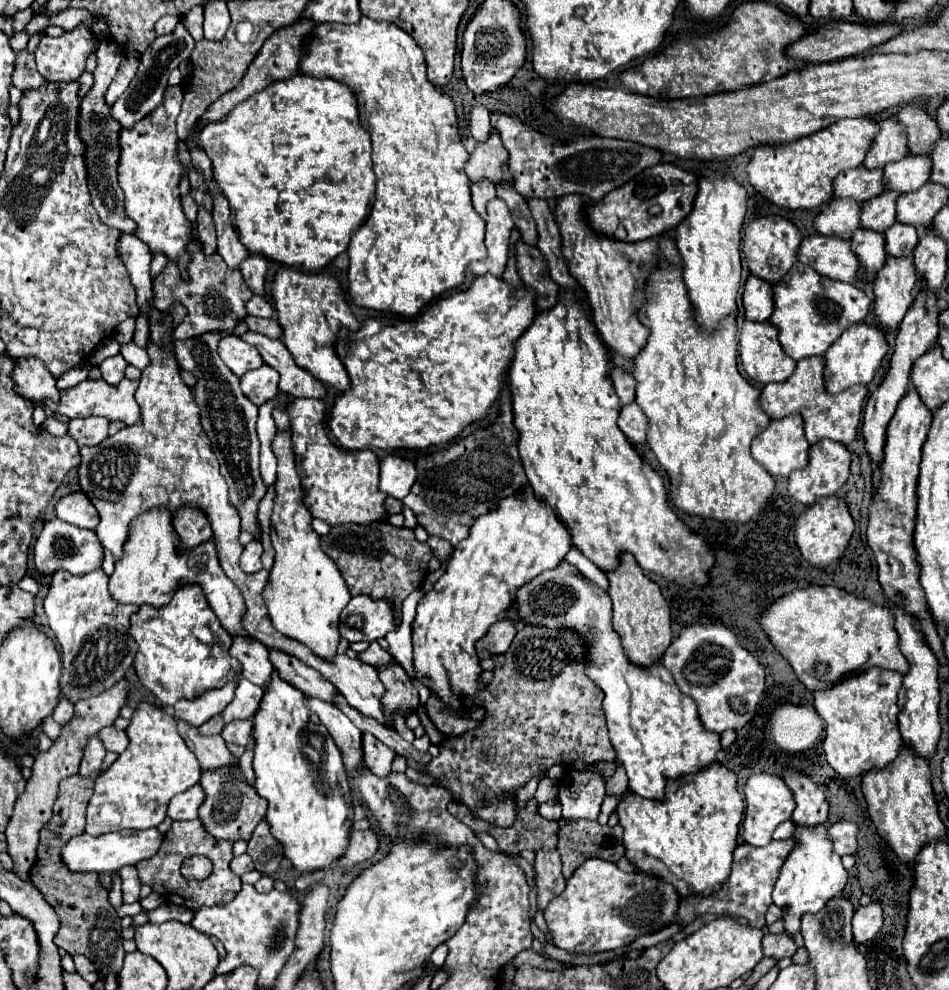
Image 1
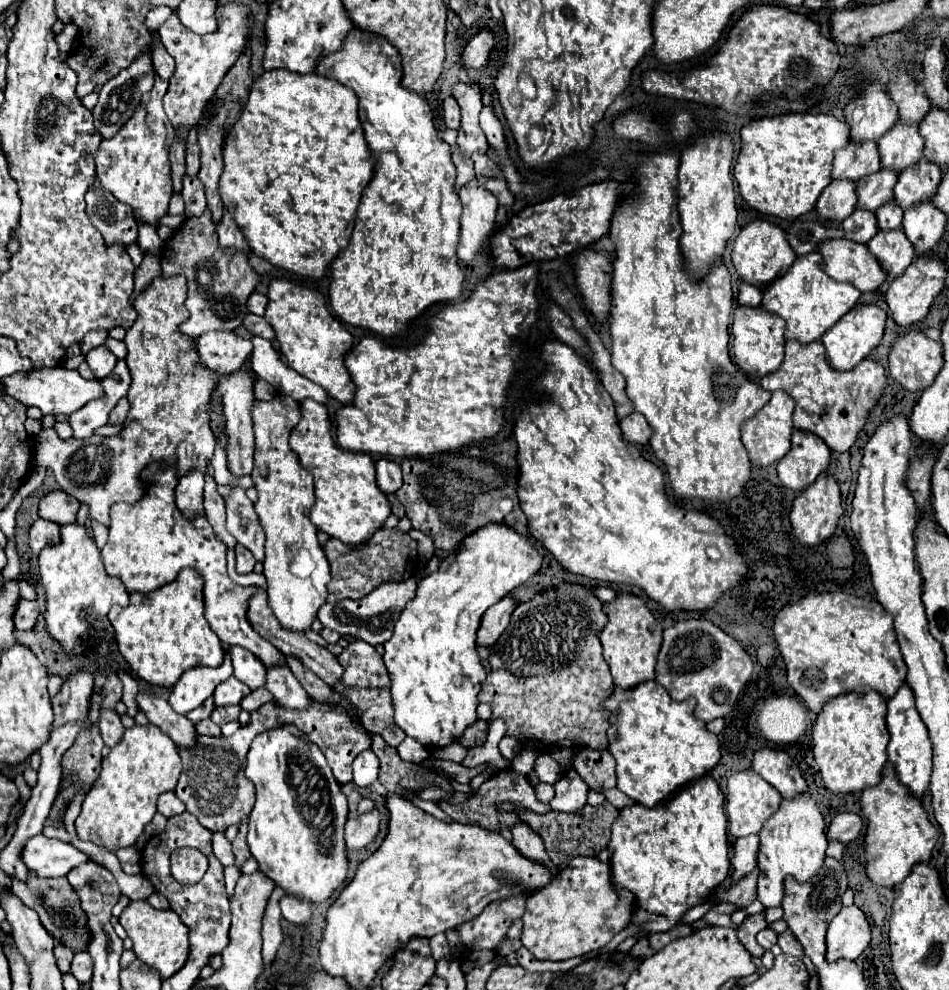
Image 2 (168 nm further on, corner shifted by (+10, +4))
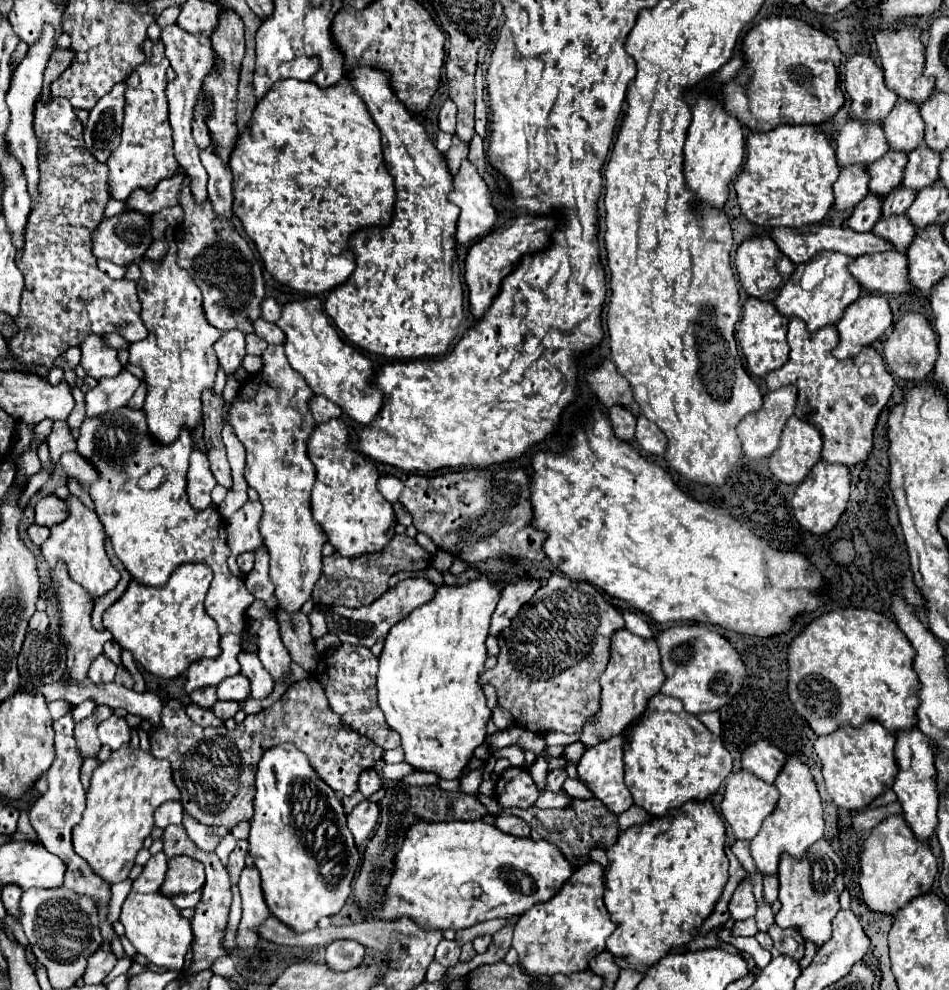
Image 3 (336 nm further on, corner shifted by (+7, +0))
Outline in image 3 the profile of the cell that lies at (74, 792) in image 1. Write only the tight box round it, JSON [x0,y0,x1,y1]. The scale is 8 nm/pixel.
[75,705,113,757]

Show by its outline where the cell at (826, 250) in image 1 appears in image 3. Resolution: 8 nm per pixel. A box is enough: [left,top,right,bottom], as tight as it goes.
[849,251,909,295]

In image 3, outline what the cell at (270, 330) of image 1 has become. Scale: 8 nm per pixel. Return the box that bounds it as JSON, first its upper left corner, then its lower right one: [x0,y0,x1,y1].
[253,319,285,343]

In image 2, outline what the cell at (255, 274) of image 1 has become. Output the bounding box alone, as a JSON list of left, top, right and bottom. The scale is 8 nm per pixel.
[218,211,250,255]

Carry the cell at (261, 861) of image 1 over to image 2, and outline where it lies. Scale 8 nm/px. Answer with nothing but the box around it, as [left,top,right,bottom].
[232,819,252,867]

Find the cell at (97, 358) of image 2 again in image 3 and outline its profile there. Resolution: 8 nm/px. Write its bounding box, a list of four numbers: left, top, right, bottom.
[81,333,123,379]

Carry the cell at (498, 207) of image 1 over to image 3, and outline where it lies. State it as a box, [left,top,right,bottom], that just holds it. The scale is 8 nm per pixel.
[449,159,497,245]

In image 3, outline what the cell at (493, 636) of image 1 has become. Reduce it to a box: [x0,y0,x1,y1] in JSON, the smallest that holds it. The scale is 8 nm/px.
[489,577,539,637]

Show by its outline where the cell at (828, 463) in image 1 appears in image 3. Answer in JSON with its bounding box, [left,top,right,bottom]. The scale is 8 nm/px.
[769,415,821,485]

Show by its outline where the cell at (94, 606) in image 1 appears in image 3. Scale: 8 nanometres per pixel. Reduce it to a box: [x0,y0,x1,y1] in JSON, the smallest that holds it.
[41,495,121,599]

